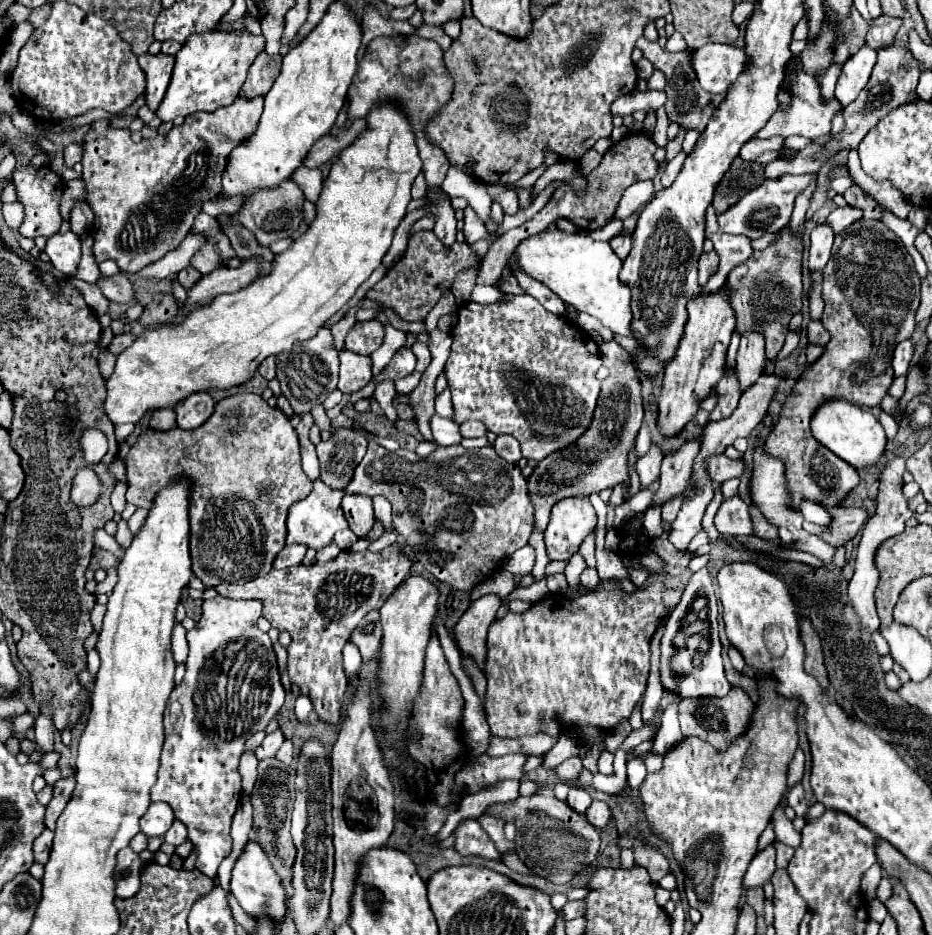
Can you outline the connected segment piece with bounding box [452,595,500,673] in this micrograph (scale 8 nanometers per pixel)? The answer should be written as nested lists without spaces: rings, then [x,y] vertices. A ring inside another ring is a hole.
[[[484,595],[476,599],[470,605],[470,609],[460,617],[452,633],[460,649],[460,655],[472,657],[482,673],[486,663],[486,631],[490,623],[496,619],[498,609],[500,609],[500,597],[496,595]]]

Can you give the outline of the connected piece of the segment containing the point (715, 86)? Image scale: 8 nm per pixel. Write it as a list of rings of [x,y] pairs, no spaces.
[[[710,43],[692,51],[694,73],[708,93],[726,93],[746,69],[746,53],[734,45]]]

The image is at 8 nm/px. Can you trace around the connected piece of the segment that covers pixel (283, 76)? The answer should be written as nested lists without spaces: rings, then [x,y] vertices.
[[[332,1],[322,21],[310,35],[282,59],[280,75],[264,97],[264,113],[256,133],[230,153],[222,177],[224,197],[252,193],[288,181],[292,171],[302,165],[308,149],[334,125],[346,91],[356,73],[356,53],[362,41],[362,27],[356,13],[340,1]]]

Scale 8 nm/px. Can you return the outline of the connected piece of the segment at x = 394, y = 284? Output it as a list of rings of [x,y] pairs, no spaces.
[[[432,231],[412,233],[408,239],[408,249],[400,257],[400,261],[388,269],[388,273],[378,281],[368,293],[366,299],[372,299],[386,309],[392,309],[404,321],[424,321],[432,307],[438,303],[442,293],[450,289],[454,275],[480,265],[476,255],[470,251],[468,243],[456,243],[452,247],[444,247]]]

